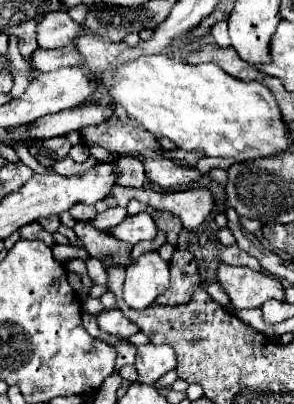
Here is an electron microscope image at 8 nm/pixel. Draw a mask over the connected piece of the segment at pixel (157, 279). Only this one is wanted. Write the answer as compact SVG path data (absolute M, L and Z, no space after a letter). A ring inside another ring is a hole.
M148 252L126 268L122 298L132 310L148 308L170 284L168 262L158 252Z

